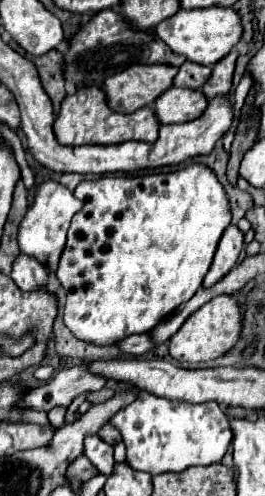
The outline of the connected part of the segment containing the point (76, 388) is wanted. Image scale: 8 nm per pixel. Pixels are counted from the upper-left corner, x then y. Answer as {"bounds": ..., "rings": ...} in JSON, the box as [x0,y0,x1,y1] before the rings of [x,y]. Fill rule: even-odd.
{"bounds":[19,365,107,411],"rings":[[[75,365],[71,369],[59,371],[53,379],[49,379],[45,385],[29,391],[29,395],[23,397],[23,403],[19,403],[23,409],[37,409],[37,411],[51,411],[53,407],[69,407],[71,401],[83,393],[93,393],[103,389],[107,379],[99,375],[91,375],[85,365]]]}

